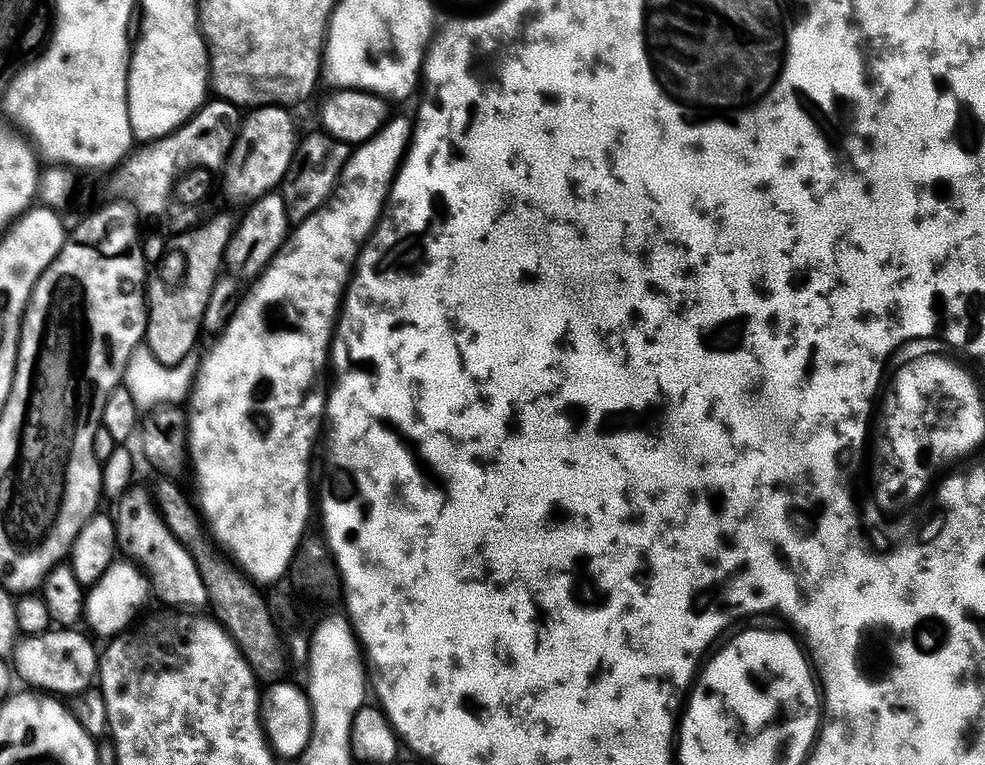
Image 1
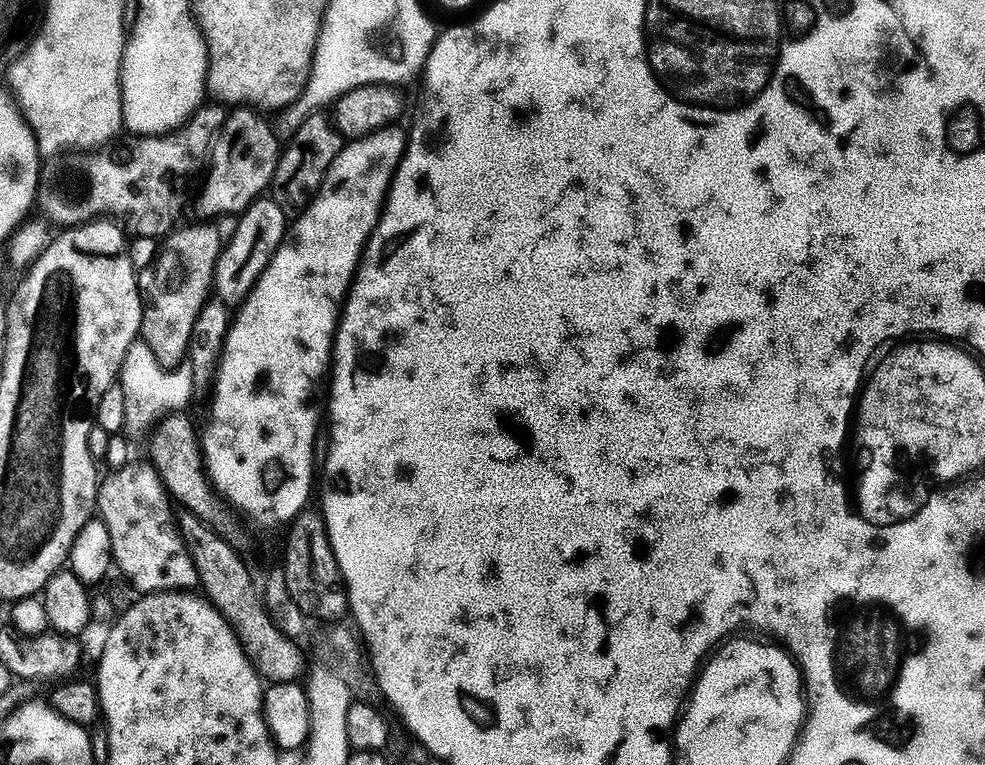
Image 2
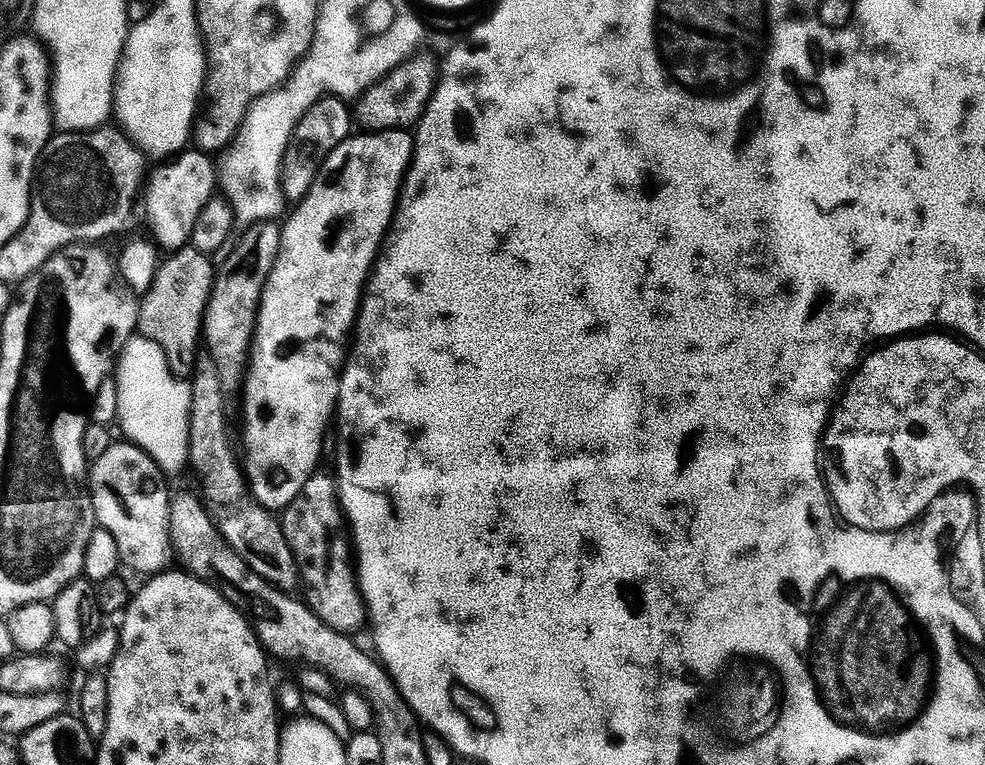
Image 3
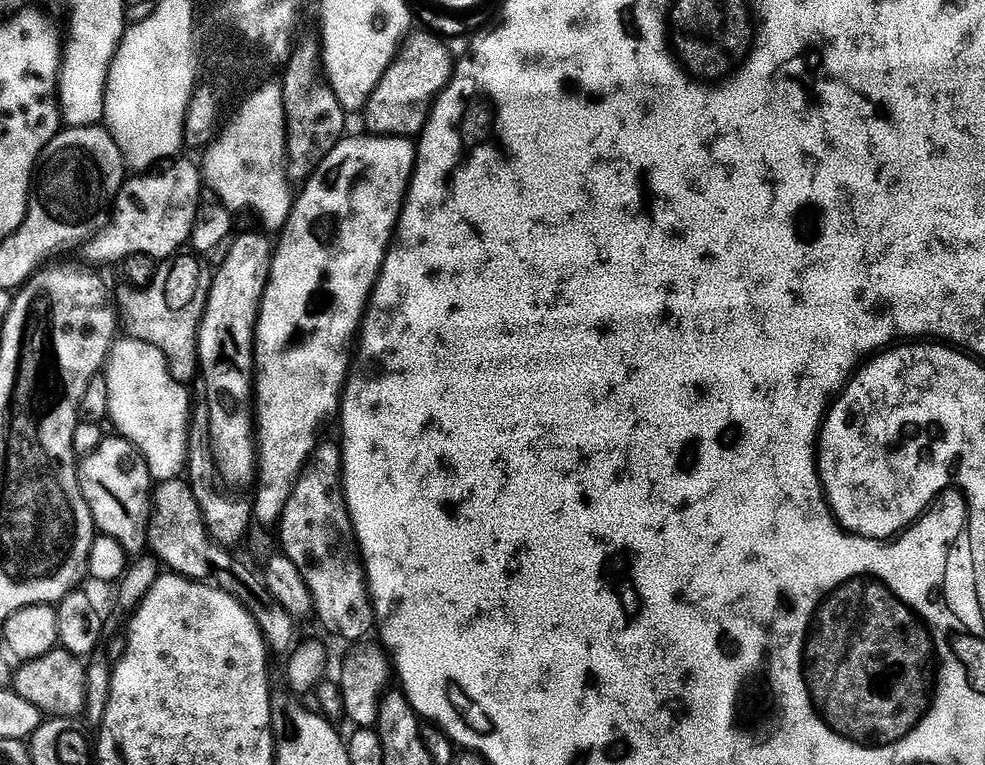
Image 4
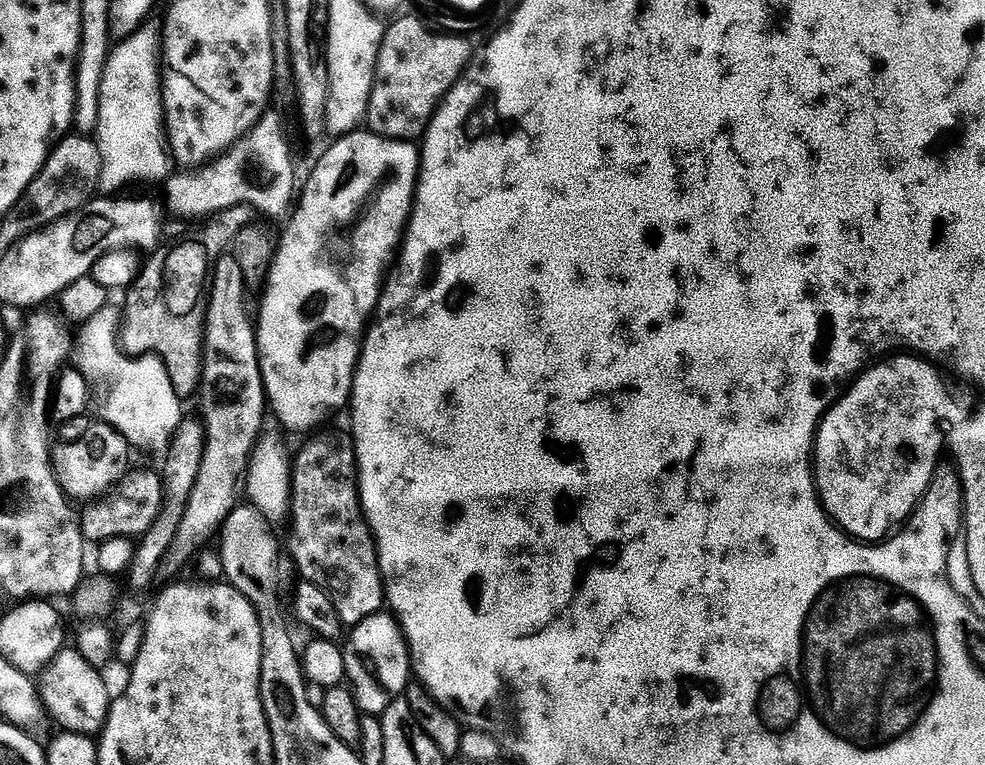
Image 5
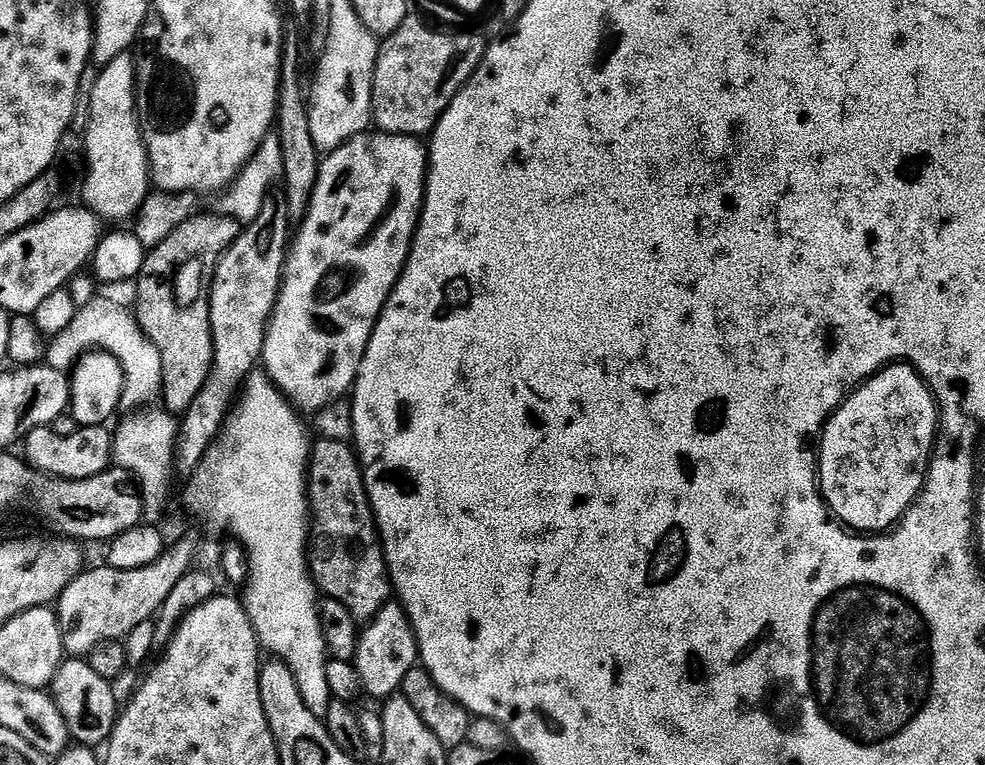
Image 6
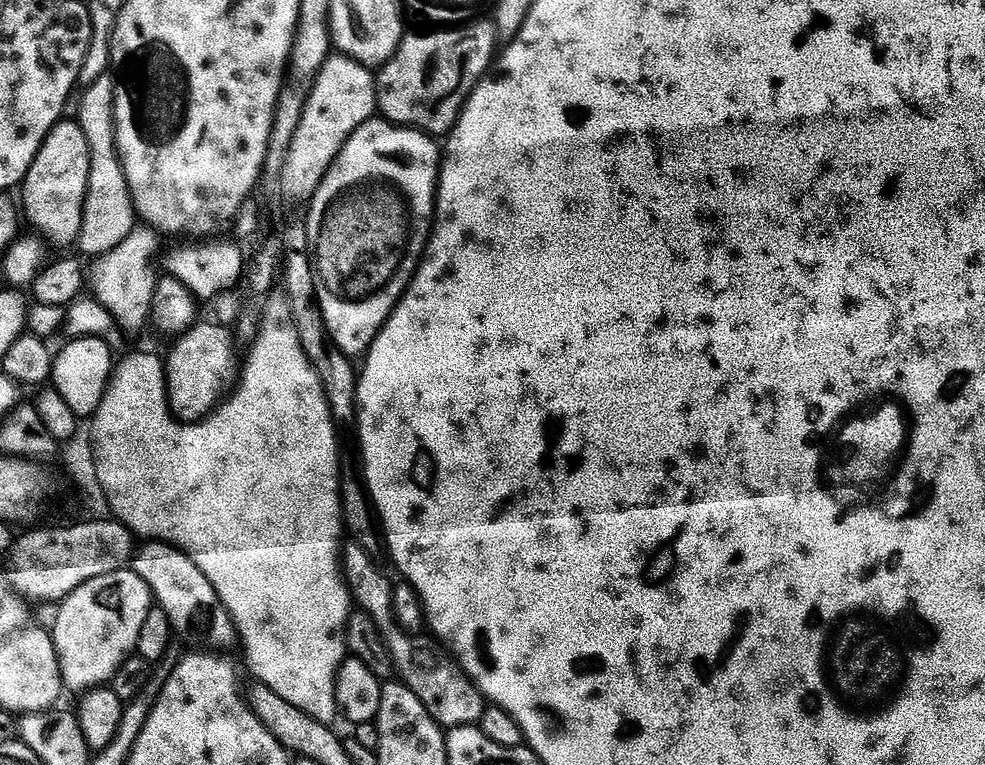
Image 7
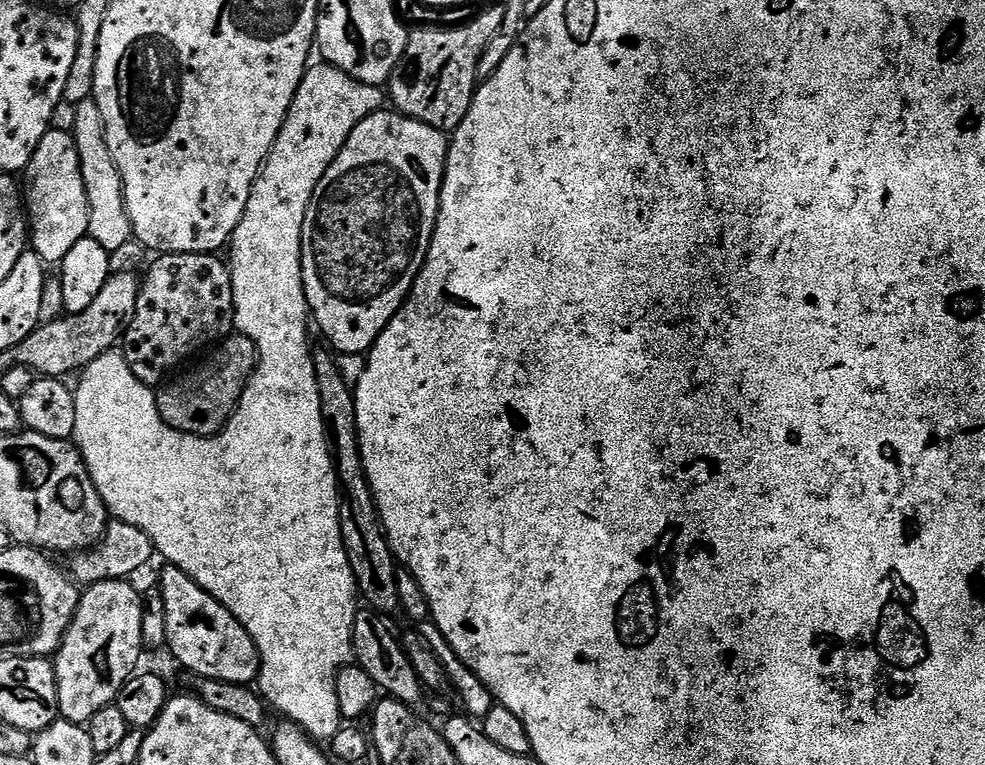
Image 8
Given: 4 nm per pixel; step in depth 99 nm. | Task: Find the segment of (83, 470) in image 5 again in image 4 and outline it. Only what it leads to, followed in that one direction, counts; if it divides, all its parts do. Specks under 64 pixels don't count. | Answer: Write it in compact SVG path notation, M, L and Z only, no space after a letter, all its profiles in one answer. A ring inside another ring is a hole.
M112 434L104 439L92 454L79 461L78 471L82 498L86 498L86 506L90 506L90 514L94 518L97 529L103 535L113 536L124 547L125 553L143 553L146 548L146 536L144 532L140 533L140 527L143 529L149 519L154 491L154 479L144 461L143 454L121 435Z

